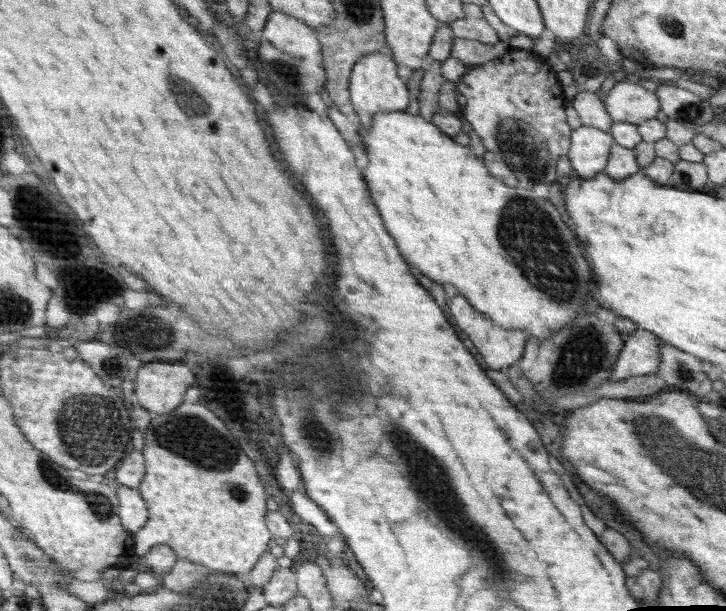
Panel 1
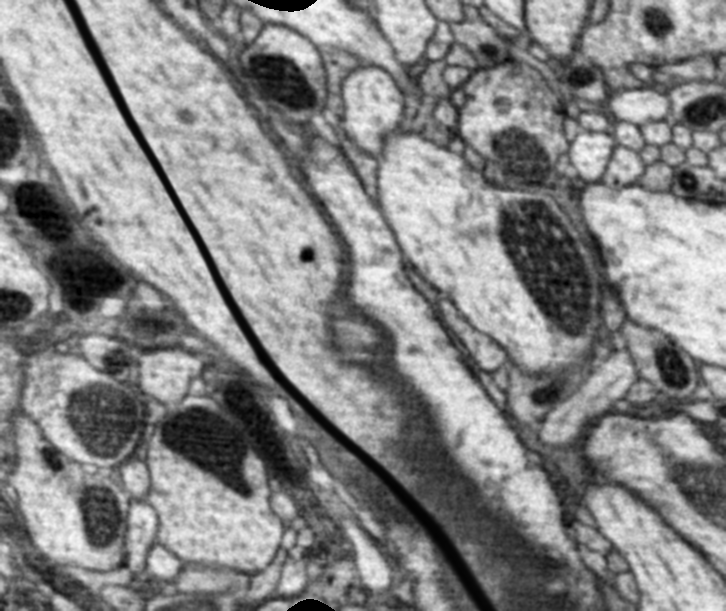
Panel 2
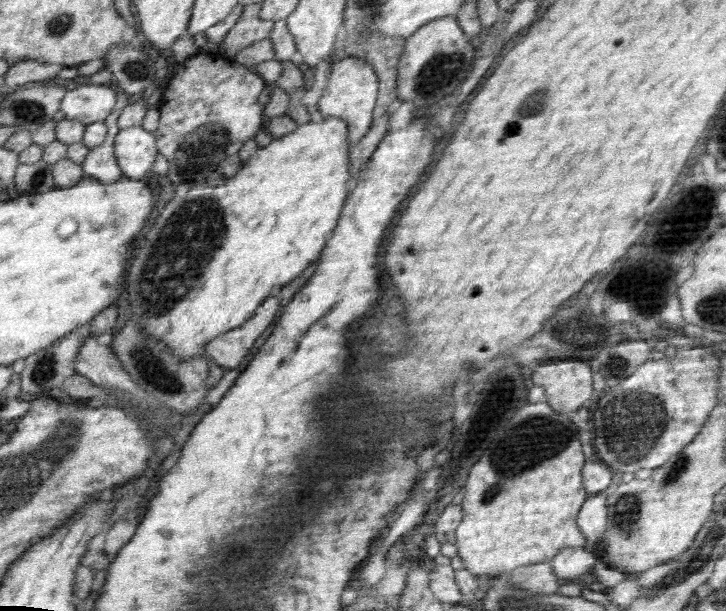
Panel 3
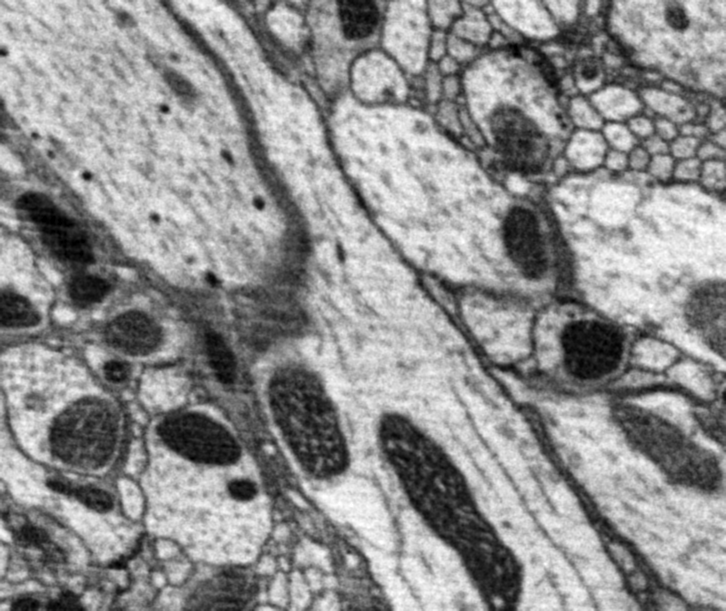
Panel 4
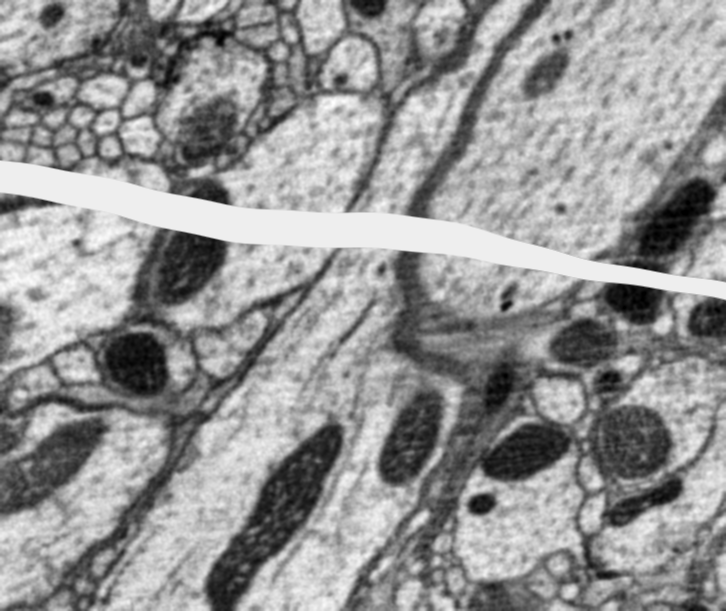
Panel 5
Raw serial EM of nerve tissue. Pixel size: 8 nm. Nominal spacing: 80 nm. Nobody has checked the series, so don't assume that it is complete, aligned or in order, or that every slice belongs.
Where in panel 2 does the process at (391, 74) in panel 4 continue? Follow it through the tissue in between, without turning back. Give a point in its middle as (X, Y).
(374, 105)

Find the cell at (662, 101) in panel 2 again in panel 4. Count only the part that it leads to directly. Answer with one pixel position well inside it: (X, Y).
(615, 103)

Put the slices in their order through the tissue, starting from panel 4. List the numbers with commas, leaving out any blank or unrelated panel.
4, 5, 1, 3, 2

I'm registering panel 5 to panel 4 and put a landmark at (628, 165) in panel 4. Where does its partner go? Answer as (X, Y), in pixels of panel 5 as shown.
(100, 151)

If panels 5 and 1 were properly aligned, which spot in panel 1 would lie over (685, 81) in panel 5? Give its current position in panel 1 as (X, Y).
(44, 98)

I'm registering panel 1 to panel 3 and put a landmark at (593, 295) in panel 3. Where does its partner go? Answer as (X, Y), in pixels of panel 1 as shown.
(132, 295)

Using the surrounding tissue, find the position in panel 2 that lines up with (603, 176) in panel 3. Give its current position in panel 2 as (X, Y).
(131, 170)

